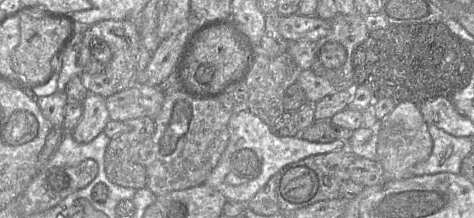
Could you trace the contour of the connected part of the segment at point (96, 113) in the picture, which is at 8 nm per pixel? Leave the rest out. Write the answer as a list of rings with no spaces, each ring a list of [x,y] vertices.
[[[88,93],[82,102],[82,117],[71,132],[73,139],[77,143],[87,144],[104,131],[106,124],[110,120],[105,99],[98,94]]]

